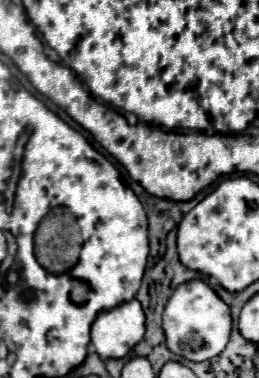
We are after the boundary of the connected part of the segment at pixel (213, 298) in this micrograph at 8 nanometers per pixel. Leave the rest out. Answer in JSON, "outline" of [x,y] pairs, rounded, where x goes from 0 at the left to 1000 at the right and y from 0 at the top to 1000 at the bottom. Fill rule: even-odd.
{"outline":[[[741,738],[726,749],[703,749],[672,770],[625,833],[625,865],[641,876],[641,913],[664,934],[734,955],[795,955],[849,939],[880,913],[896,876],[896,833],[888,812],[842,786],[834,770],[811,765],[795,743]]]}

